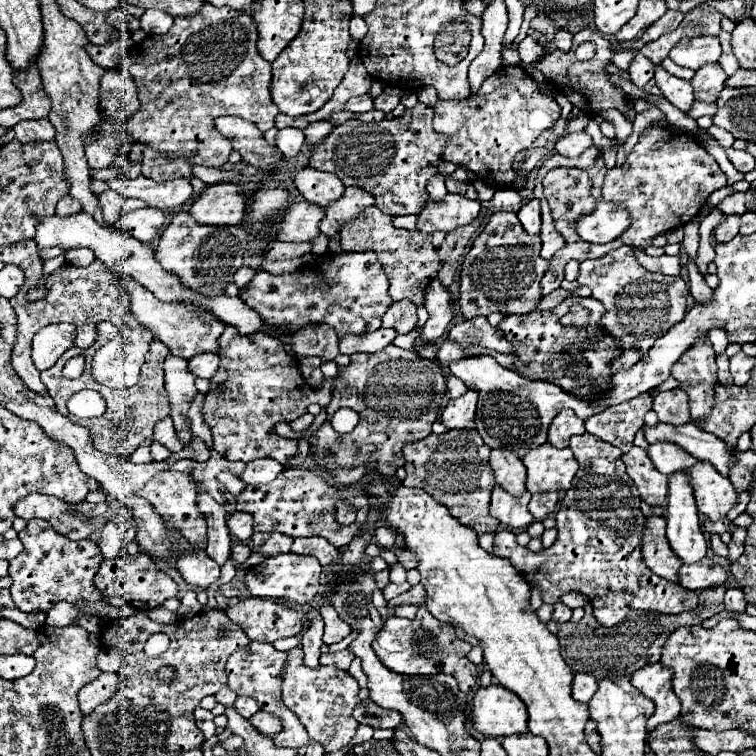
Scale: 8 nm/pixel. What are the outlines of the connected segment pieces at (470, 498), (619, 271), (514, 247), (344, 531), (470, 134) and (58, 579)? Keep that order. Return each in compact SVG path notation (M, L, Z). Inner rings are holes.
M476 429L470 431L448 431L444 435L428 435L422 441L416 441L402 451L406 459L406 479L402 485L418 487L430 493L440 505L444 505L454 519L462 525L468 525L476 531L476 535L496 533L500 521L488 513L490 491L496 481L488 463L490 447L480 439Z
M626 245L600 259L582 261L578 283L590 287L592 297L604 303L606 313L602 317L602 327L622 343L622 355L612 363L614 373L636 365L660 335L666 335L670 327L684 319L688 305L688 287L682 277L666 277L644 269L636 261L632 247Z
M512 211L494 213L490 217L490 221L486 223L486 227L482 229L482 233L476 237L476 241L474 241L472 249L468 251L468 255L464 259L464 265L462 265L460 311L462 311L464 319L472 319L472 317L478 317L478 315L486 317L494 311L498 311L502 315L532 313L536 309L536 305L540 303L540 299L542 299L540 279L544 277L546 269L548 269L548 261L544 261L540 257L540 237L538 235L528 235L520 227L520 221L518 221L516 213L512 213Z
M300 467L284 469L266 493L260 489L246 487L246 491L238 497L236 509L246 511L254 517L254 531L280 531L290 537L318 535L330 541L334 547L344 549L360 531L360 523L364 523L366 519L366 507L360 509L358 519L352 525L338 525L334 519L334 507L338 499L350 501L350 491L338 491L332 485L328 485L324 477L318 477L314 471Z
M500 67L496 75L490 75L480 91L476 91L474 97L466 101L438 101L434 105L434 131L440 135L448 135L448 145L444 145L444 159L454 163L456 167L468 167L472 173L476 173L478 179L496 185L496 187L508 187L510 183L518 181L520 175L510 167L512 157L528 149L534 139L548 127L554 127L554 123L560 119L560 107L554 101L552 95L544 95L538 89L538 83L522 69L522 67Z
M44 519L28 521L26 529L18 533L24 551L10 561L10 577L14 585L10 587L12 599L22 611L48 611L58 601L76 603L80 599L100 601L100 591L94 587L92 579L100 567L102 555L100 547L90 539L70 541L58 535L50 523Z

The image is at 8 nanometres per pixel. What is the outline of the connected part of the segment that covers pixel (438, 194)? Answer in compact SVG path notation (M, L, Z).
M434 175L430 181L428 181L428 195L436 201L436 199L442 199L446 193L448 193L448 189L446 189L446 185L444 185L444 177L442 175Z

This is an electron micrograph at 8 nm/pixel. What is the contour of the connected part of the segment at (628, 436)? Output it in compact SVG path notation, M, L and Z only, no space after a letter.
M642 393L636 399L608 407L586 419L586 431L600 441L630 451L634 435L644 427L644 415L652 409L652 395Z

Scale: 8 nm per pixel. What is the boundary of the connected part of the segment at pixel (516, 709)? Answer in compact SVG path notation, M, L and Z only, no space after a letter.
M502 685L480 687L472 699L474 729L486 737L506 737L528 731L526 705Z

